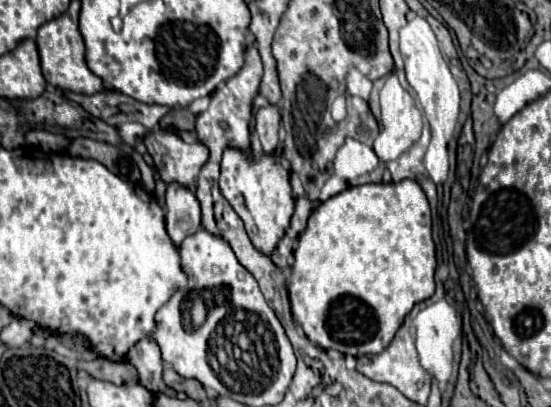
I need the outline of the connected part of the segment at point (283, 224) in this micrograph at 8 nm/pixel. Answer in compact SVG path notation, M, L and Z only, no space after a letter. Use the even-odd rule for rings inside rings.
M227 148L221 160L219 190L225 196L225 200L233 206L233 210L239 214L239 218L245 222L247 234L255 248L271 254L289 226L295 204L289 170L281 166L275 152L261 152L261 156L257 158L251 150L243 152L239 148Z

